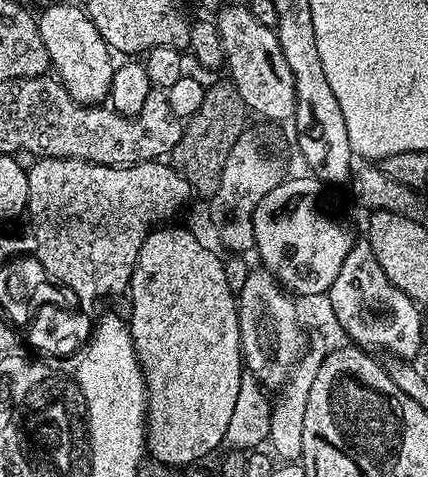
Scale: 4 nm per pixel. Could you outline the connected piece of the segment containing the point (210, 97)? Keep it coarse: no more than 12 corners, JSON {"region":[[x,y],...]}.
{"region":[[231,79],[205,89],[170,164],[202,198],[246,130]]}

